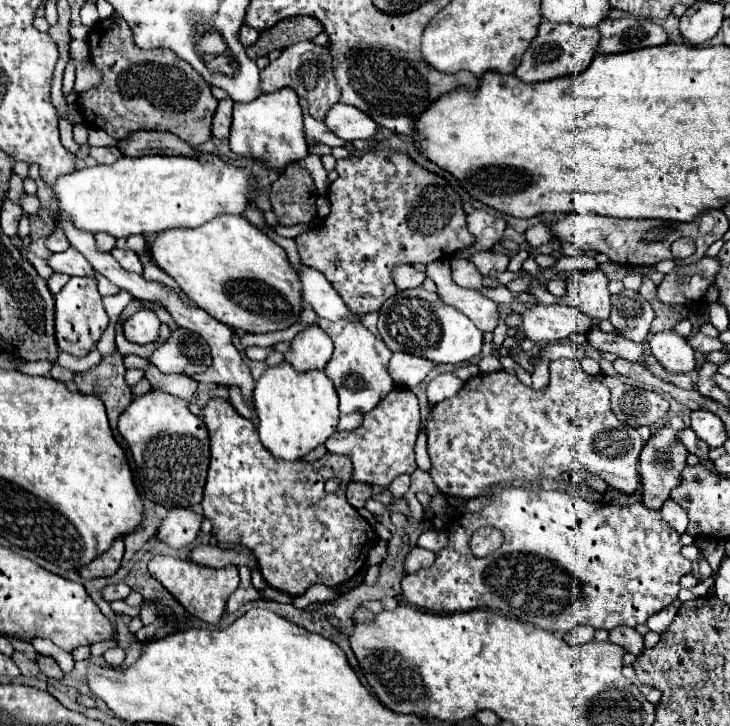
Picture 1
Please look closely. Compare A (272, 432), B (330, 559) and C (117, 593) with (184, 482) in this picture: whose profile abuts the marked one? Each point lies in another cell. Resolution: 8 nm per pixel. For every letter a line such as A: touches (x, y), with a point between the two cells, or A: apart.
A: apart
B: touches (208, 461)
C: apart

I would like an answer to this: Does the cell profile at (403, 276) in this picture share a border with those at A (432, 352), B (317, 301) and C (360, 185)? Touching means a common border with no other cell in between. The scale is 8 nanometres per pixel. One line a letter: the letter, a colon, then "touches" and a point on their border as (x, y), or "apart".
A: touches (409, 288)
B: apart
C: touches (391, 276)

